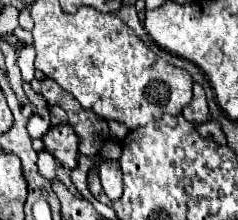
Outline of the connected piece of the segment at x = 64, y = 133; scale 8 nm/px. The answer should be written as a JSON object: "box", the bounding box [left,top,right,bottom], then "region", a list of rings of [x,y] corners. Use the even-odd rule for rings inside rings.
{"box":[42,126,78,168],"region":[[[52,126],[42,138],[44,148],[66,168],[76,168],[78,164],[78,136],[72,126]]]}

